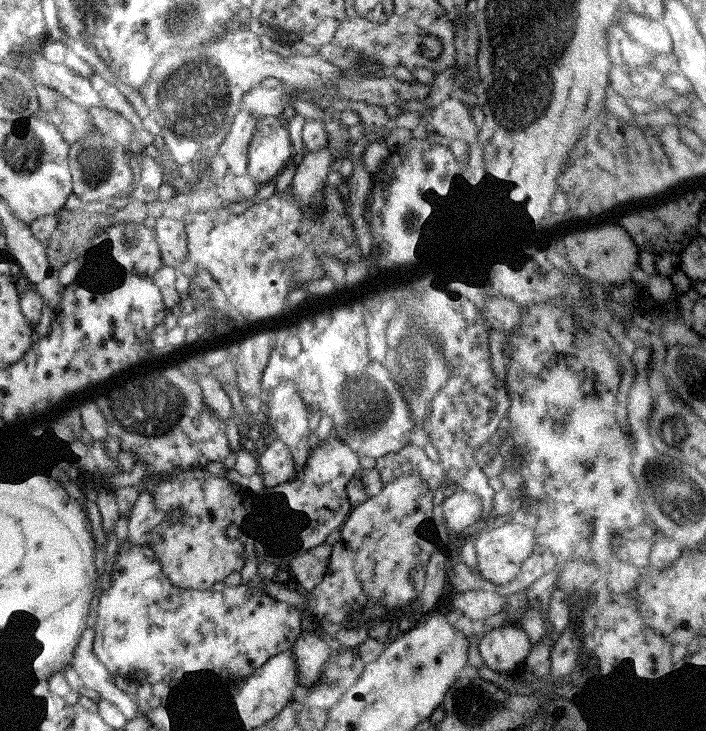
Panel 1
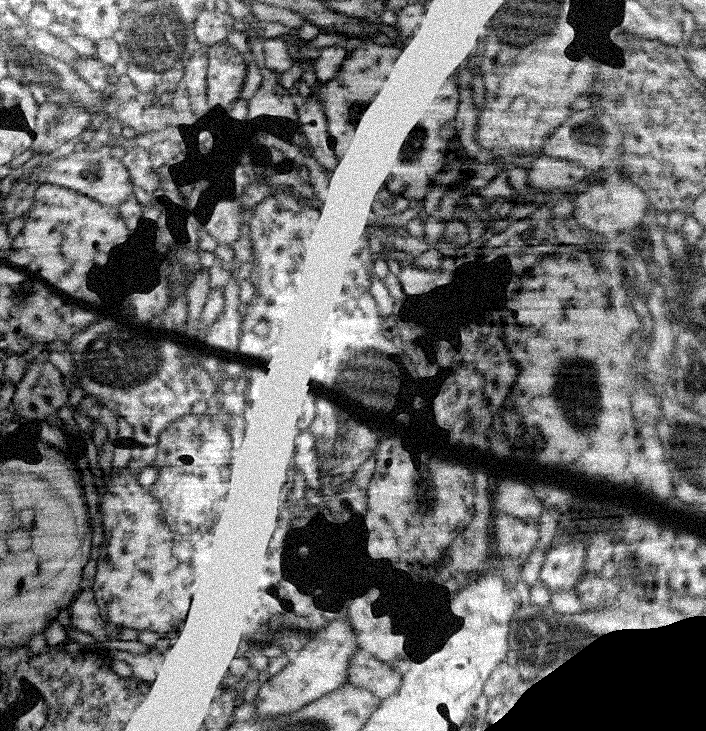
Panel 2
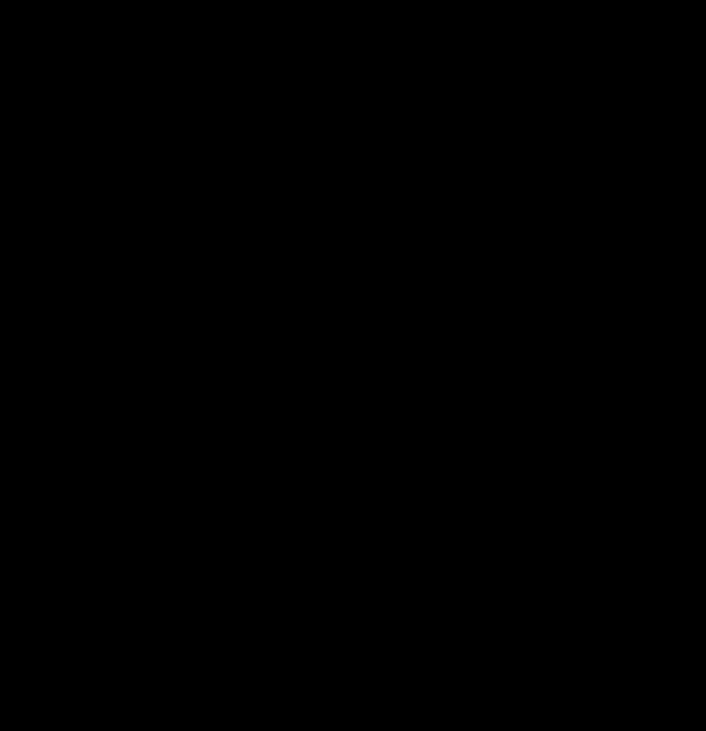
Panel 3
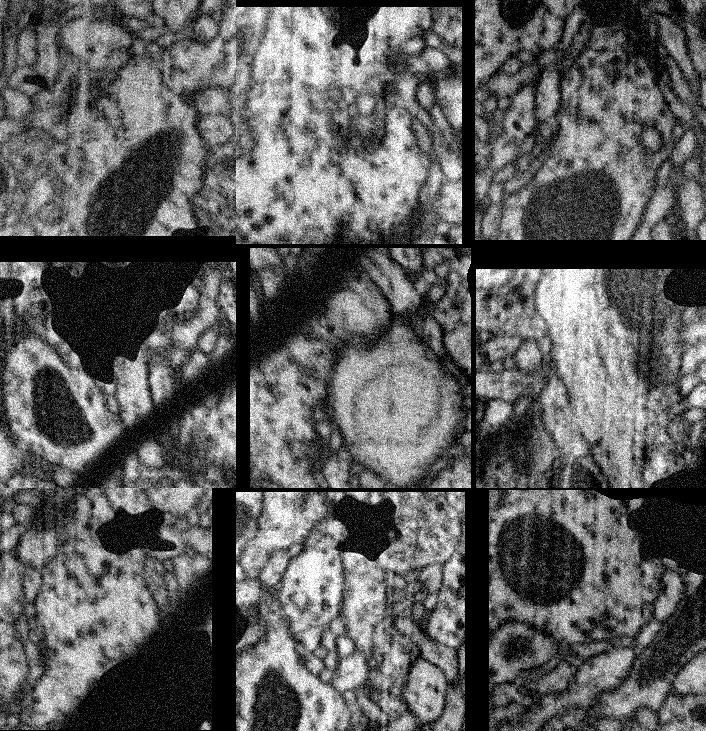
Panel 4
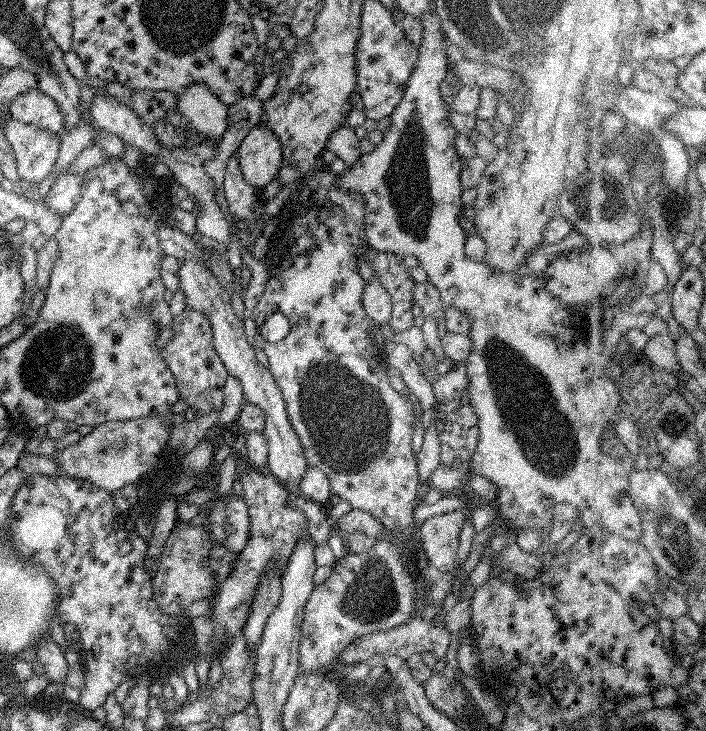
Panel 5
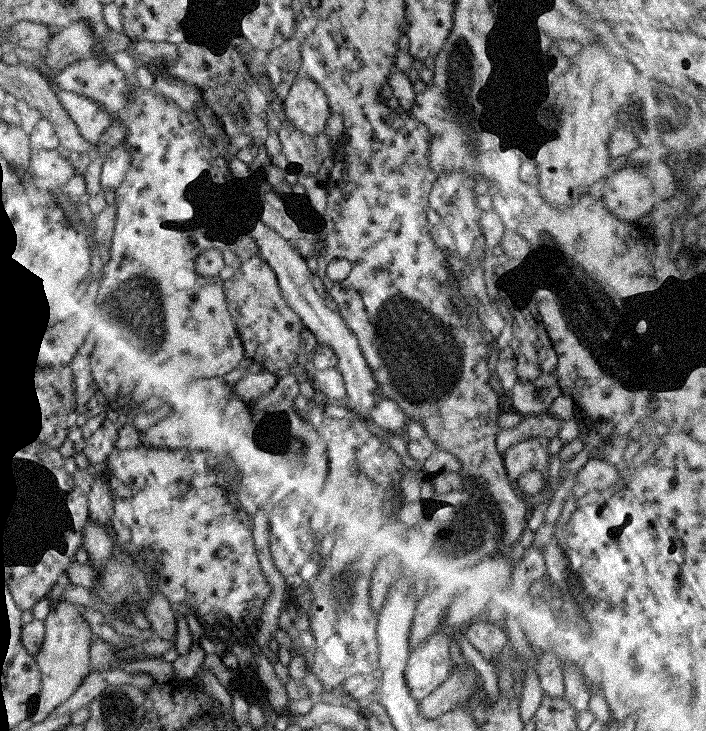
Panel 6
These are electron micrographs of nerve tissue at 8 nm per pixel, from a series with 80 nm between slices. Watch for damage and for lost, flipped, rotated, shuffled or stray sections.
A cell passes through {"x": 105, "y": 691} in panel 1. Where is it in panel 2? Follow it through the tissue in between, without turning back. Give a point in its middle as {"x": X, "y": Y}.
{"x": 84, "y": 615}

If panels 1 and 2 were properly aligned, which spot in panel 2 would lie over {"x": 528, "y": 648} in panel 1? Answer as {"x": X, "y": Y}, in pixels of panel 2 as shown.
{"x": 587, "y": 567}

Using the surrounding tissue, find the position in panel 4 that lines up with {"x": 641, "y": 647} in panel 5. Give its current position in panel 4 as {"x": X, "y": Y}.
{"x": 246, "y": 192}

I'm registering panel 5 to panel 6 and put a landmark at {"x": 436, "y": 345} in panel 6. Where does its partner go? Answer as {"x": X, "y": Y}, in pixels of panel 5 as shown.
{"x": 362, "y": 412}

